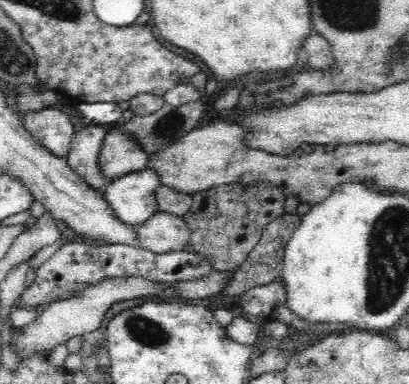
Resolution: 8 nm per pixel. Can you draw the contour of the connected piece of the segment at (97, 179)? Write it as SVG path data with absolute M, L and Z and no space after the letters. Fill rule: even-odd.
M99 129L75 132L69 153L65 157L67 163L83 181L92 189L102 193L107 183L111 181L103 176L99 167L99 156L105 135L107 132Z

